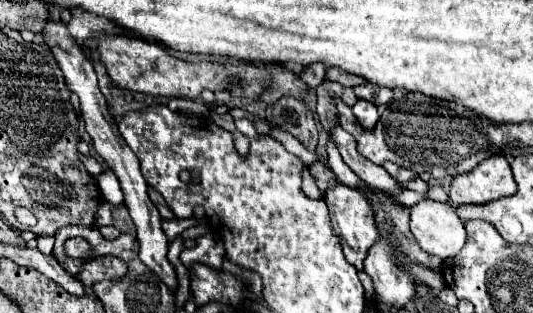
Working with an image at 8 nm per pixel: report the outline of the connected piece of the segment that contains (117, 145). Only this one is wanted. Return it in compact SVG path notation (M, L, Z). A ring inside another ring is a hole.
M48 20L46 22L46 28L42 30L42 36L44 36L44 42L48 44L50 52L54 54L62 74L64 74L64 80L68 84L68 90L78 94L80 98L80 112L82 112L82 118L86 122L86 132L92 136L92 144L98 152L98 156L104 160L104 164L118 176L120 184L122 184L122 192L124 192L124 202L126 202L126 208L136 224L136 230L138 230L138 242L140 242L140 258L144 264L148 264L162 280L164 284L168 284L170 290L176 290L178 282L176 282L176 272L174 268L170 266L168 258L166 258L166 252L168 252L168 238L166 234L162 232L160 228L160 214L156 210L156 206L150 202L146 190L148 190L148 184L140 172L140 164L138 164L138 158L134 156L134 152L126 146L126 142L122 140L120 132L118 132L118 126L116 122L112 120L110 112L108 112L108 104L106 104L106 98L104 94L100 92L98 88L98 82L96 82L96 72L92 68L92 62L88 60L86 52L82 50L82 46L70 36L68 28L64 22L60 20Z

